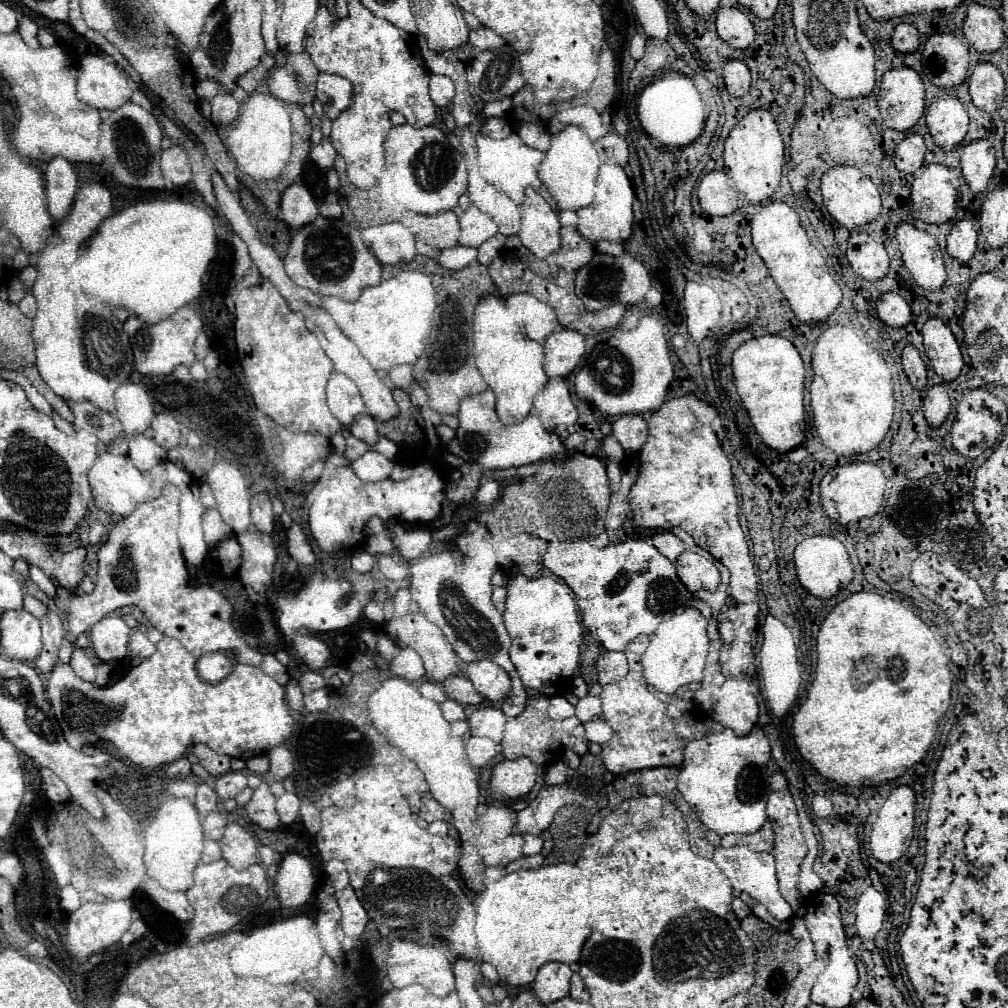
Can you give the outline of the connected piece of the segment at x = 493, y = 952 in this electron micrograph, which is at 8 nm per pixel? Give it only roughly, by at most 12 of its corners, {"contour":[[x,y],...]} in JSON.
{"contour":[[575,864],[521,868],[473,898],[483,960],[525,988],[591,936]]}

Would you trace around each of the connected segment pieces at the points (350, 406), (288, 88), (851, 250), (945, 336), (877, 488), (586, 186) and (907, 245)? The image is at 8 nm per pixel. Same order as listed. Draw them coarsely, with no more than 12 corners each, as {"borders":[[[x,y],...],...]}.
{"borders":[[[331,370],[327,406],[343,424],[365,410],[353,380]],[[307,50],[291,52],[265,82],[283,102],[311,104],[317,68]],[[871,234],[851,236],[847,258],[867,280],[889,270],[887,248]],[[941,318],[923,324],[925,354],[947,382],[963,368],[959,342]],[[869,460],[821,480],[825,514],[839,524],[873,516],[887,478]],[[575,124],[551,138],[539,180],[563,210],[593,202],[603,160]],[[911,222],[897,224],[903,262],[923,288],[945,280],[935,236]]]}

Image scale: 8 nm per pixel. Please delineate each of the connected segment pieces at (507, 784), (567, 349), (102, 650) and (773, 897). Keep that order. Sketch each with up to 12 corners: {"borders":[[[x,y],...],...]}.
{"borders":[[[525,756],[499,762],[491,797],[526,797],[538,779]],[[557,328],[545,342],[549,378],[571,374],[585,338]],[[109,616],[91,628],[101,662],[127,654],[129,626]],[[719,846],[713,862],[737,892],[777,920],[793,912],[779,892],[775,858]]]}

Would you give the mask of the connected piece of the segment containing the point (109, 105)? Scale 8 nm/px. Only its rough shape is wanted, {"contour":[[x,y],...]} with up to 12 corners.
{"contour":[[85,56],[77,98],[115,110],[133,96],[127,74]]}

